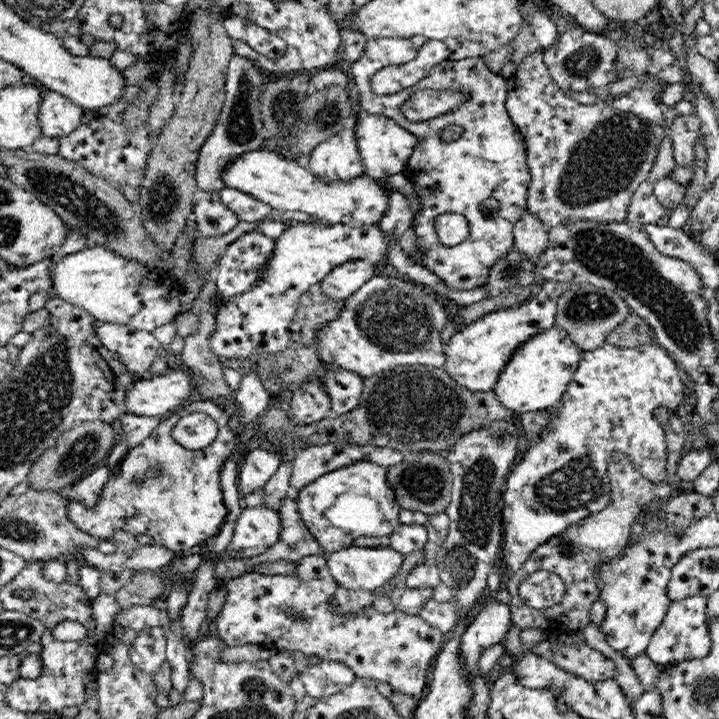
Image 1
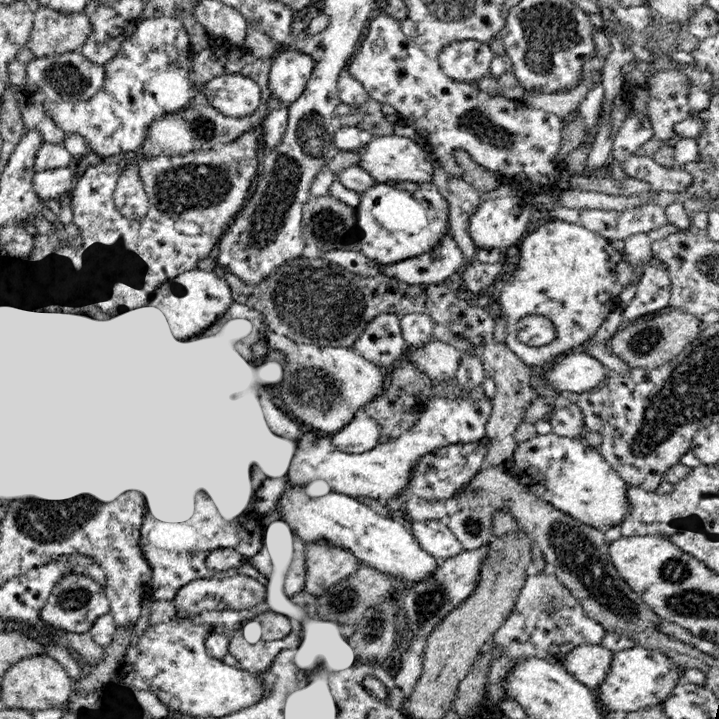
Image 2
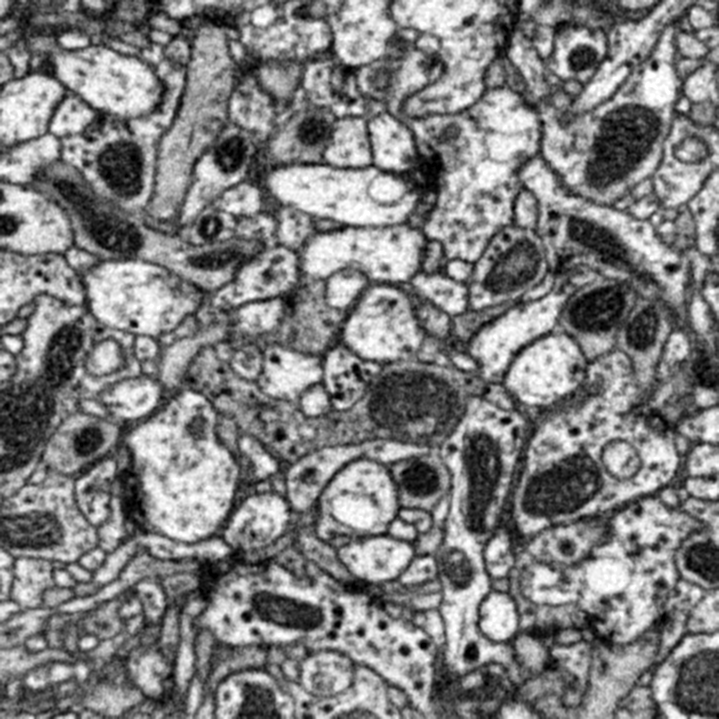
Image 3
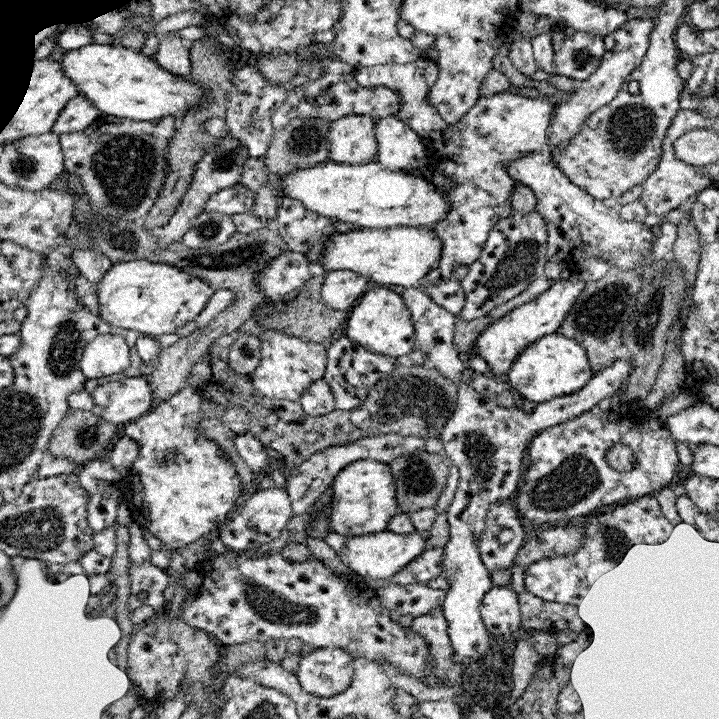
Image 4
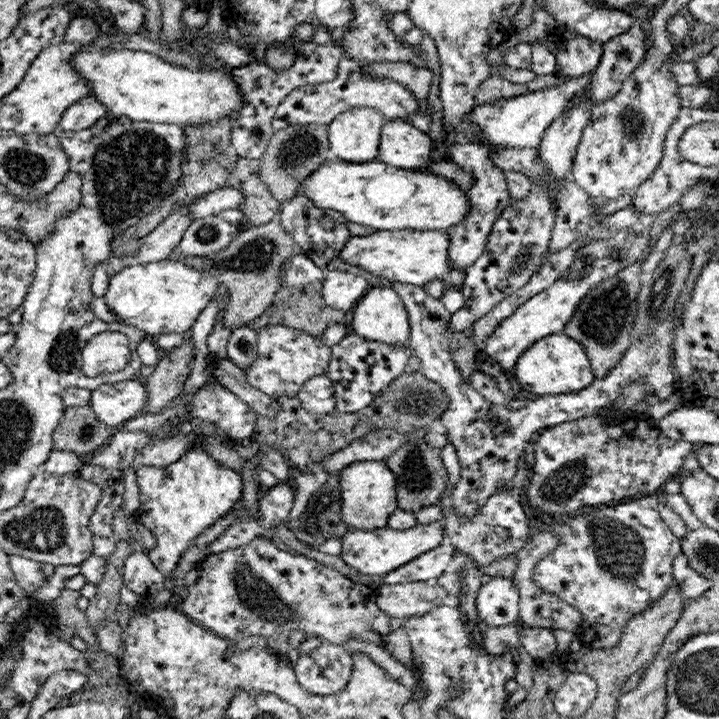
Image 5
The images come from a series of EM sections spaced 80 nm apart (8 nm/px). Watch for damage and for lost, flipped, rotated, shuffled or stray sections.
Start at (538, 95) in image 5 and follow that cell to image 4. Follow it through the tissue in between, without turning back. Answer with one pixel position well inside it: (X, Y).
(475, 153)

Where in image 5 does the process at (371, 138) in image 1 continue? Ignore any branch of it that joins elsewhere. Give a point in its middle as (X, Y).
(402, 145)

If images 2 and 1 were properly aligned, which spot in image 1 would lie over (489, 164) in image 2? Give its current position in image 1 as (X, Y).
(279, 580)

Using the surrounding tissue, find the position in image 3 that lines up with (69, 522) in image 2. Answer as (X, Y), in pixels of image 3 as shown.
(604, 134)

